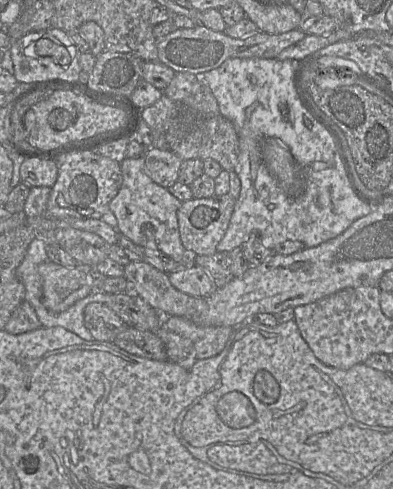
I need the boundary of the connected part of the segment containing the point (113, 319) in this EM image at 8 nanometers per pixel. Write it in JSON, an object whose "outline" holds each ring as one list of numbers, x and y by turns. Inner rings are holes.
{"outline":[[90,303,84,310,84,324,94,340,113,342,125,329,122,319,103,303]]}

